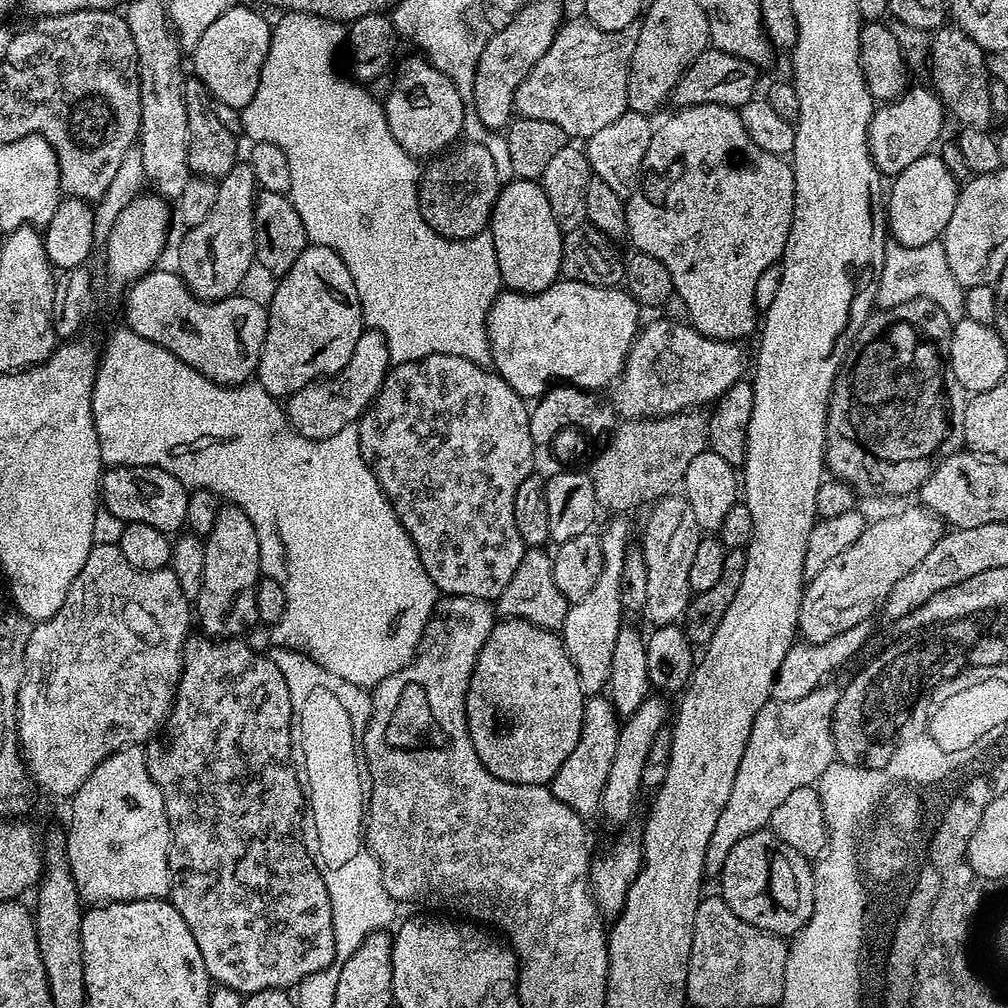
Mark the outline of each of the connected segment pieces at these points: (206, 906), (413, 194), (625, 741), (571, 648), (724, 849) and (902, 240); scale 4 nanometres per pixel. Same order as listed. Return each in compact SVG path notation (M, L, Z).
M203 634L189 635L188 641L184 643L184 668L180 671L180 681L176 687L176 697L172 699L172 709L168 712L168 719L164 722L164 727L158 738L147 741L146 755L148 757L148 769L150 778L158 786L158 790L164 799L164 809L168 815L168 825L172 831L172 843L168 845L168 874L172 878L170 889L170 903L182 914L182 922L190 926L190 934L194 934L194 942L198 942L198 950L202 950L202 962L206 962L209 981L215 982L221 988L229 988L241 994L251 994L278 988L281 990L295 989L310 974L320 972L323 968L333 967L336 960L336 947L334 946L334 918L330 910L330 894L326 894L326 882L322 882L322 874L314 866L314 862L308 853L308 847L304 845L302 833L304 821L306 819L306 801L304 791L300 785L300 778L296 774L296 766L292 763L292 707L290 706L290 689L286 687L286 678L282 678L282 670L274 666L271 655L255 652L248 643L240 638L209 638Z
M288 12L280 21L275 21L272 29L272 37L270 38L270 50L266 54L264 59L264 65L262 66L262 74L258 78L258 90L254 94L254 98L250 98L250 102L240 113L241 122L243 124L243 135L249 136L249 141L252 142L270 142L274 146L278 146L278 150L282 150L282 154L286 154L286 158L290 161L290 190L286 193L289 200L292 201L294 210L298 210L298 218L302 218L302 226L306 226L306 234L309 241L314 244L321 244L326 246L330 250L334 250L338 254L338 258L342 258L342 262L346 266L346 270L350 270L350 274L354 278L354 290L358 290L358 298L360 299L360 305L362 306L362 314L364 315L364 323L371 331L381 332L385 338L385 344L388 347L388 353L392 359L393 365L405 364L406 362L414 362L415 360L421 360L427 356L433 356L433 354L454 354L458 358L466 358L470 362L475 364L483 364L485 366L492 364L492 351L490 350L490 342L488 341L488 311L492 305L492 301L495 297L499 296L502 291L502 285L500 283L500 271L498 270L498 254L494 254L494 238L491 231L485 230L479 232L478 235L470 237L468 240L451 240L445 236L437 234L432 227L426 222L426 218L422 218L422 210L420 209L420 174L422 171L421 165L417 163L413 156L406 150L402 150L402 146L394 138L394 134L390 130L388 125L388 118L384 113L383 103L367 87L361 86L355 79L347 78L343 80L342 77L336 73L336 47L343 45L346 40L346 28L343 23L335 20L323 20L320 16L313 16L310 12Z
M649 694L642 706L621 723L618 750L614 750L614 763L606 777L600 803L602 816L616 824L624 824L631 818L632 811L636 808L636 795L642 792L642 766L646 766L646 754L650 754L654 734L658 734L658 730L662 730L669 723L670 708L668 712L668 704L664 700L667 699L663 695Z
M616 518L605 532L599 533L602 550L602 574L598 582L594 582L594 590L586 594L586 598L575 601L569 607L562 639L574 666L578 670L578 678L582 682L585 697L601 695L608 687L610 678L610 662L614 658L614 642L618 642L618 634L622 627L620 616L624 607L620 601L620 579L624 569L624 557L629 547L627 519Z
M825 682L806 694L806 698L798 698L794 702L770 698L762 710L758 710L734 778L734 788L730 790L730 800L722 814L718 814L718 824L714 826L706 846L704 871L709 877L719 877L726 854L734 848L734 842L767 829L774 810L782 806L784 799L794 794L794 790L813 787L836 760L832 715L838 706L841 689L830 685Z
M938 154L918 158L918 162L906 166L891 181L892 193L886 196L886 224L893 241L902 246L926 246L943 237L946 222L954 214L954 202L958 202L961 185L950 174L946 162Z

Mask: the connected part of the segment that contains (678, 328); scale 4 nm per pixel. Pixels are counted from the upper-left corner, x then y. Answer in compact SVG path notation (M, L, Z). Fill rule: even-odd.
M659 319L653 324L645 323L637 332L624 363L624 371L615 381L616 393L610 396L610 400L621 417L673 416L676 412L704 406L700 404L711 405L745 375L744 352L739 343L711 340L688 324Z

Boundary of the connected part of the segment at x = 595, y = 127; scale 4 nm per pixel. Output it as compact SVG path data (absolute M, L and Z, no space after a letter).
M578 16L571 20L567 19L556 32L555 40L551 43L550 49L535 63L534 67L528 72L526 78L515 92L515 113L521 118L546 120L562 127L567 137L571 139L581 138L581 140L587 140L589 137L596 134L603 127L610 125L614 122L615 118L618 118L622 113L628 110L628 74L629 64L632 61L634 54L634 47L637 46L638 34L640 33L640 27L637 23L626 26L623 30L616 31L604 31L600 27L594 26L587 20L587 17Z

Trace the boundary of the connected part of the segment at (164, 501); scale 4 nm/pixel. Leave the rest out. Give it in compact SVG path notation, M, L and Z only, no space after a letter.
M118 464L109 467L100 477L100 500L110 514L125 524L146 522L146 526L154 526L169 534L179 533L185 527L188 494L189 489L185 488L184 483L155 466L143 468Z

